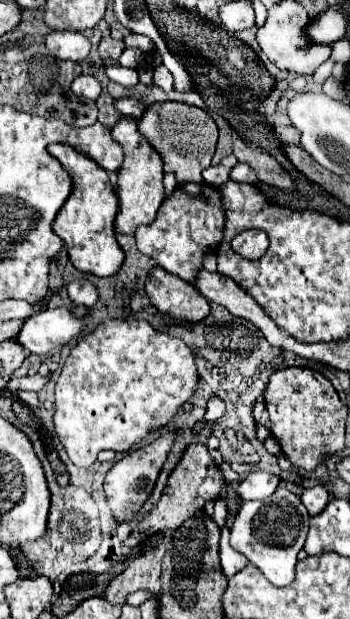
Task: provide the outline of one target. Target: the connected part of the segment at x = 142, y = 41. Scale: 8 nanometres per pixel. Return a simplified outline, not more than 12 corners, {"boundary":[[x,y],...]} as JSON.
{"boundary":[[129,34],[126,48],[137,47],[144,53],[155,49],[147,36]]}

